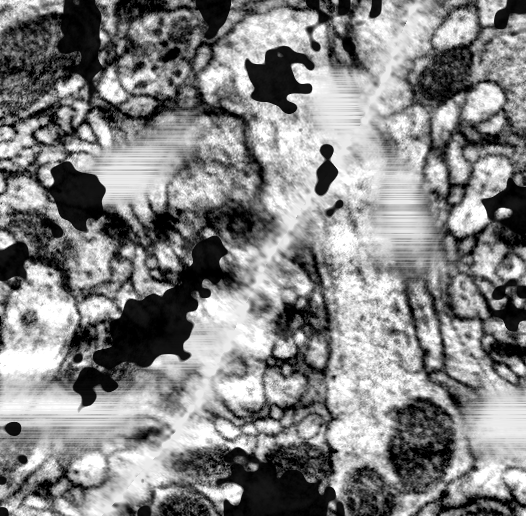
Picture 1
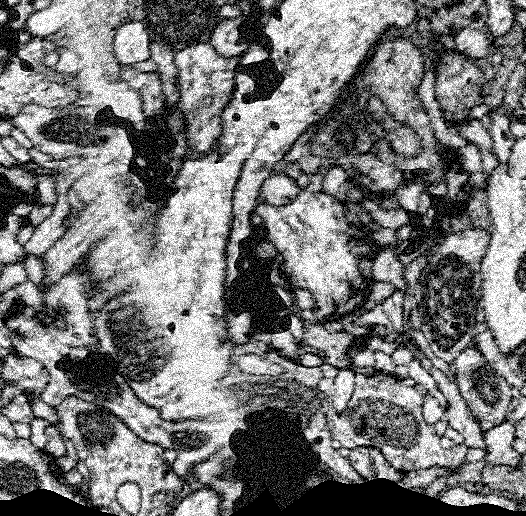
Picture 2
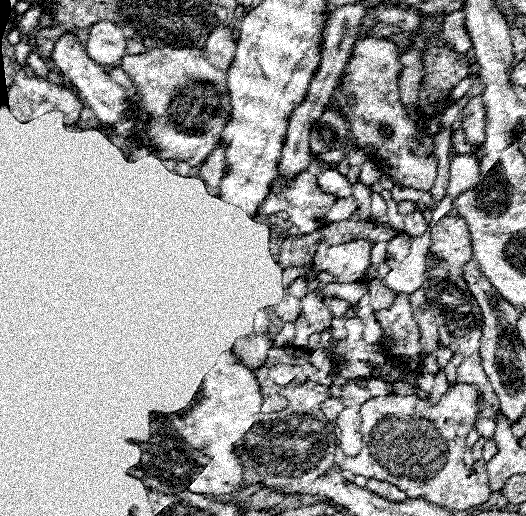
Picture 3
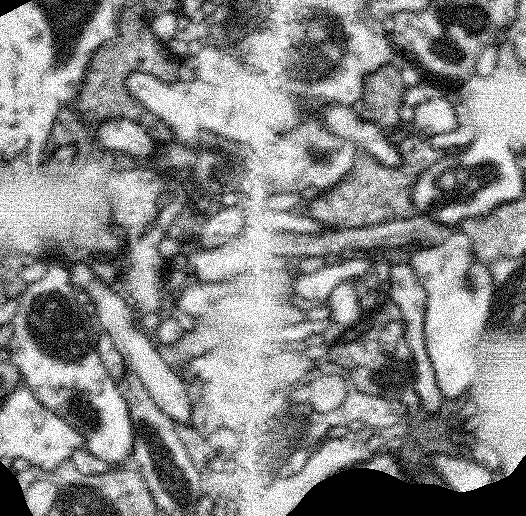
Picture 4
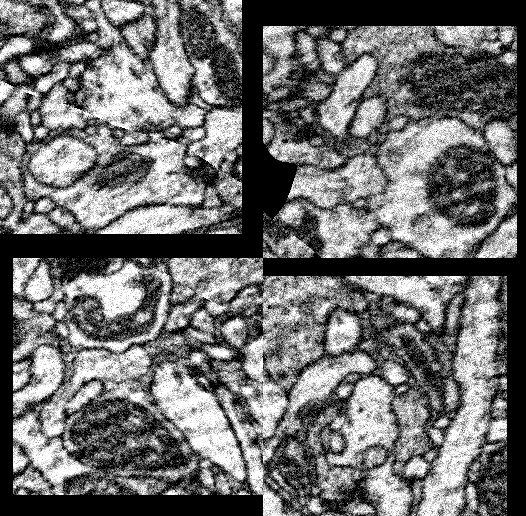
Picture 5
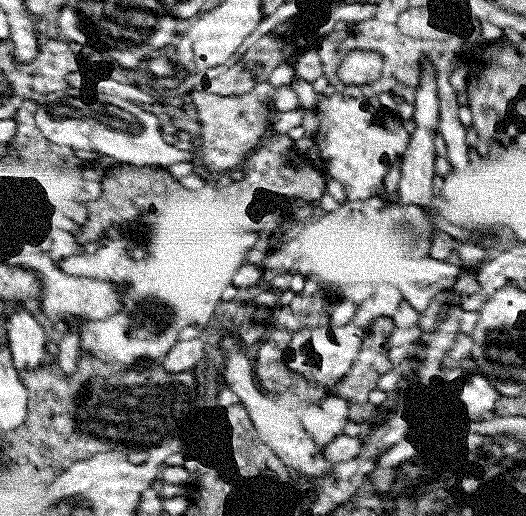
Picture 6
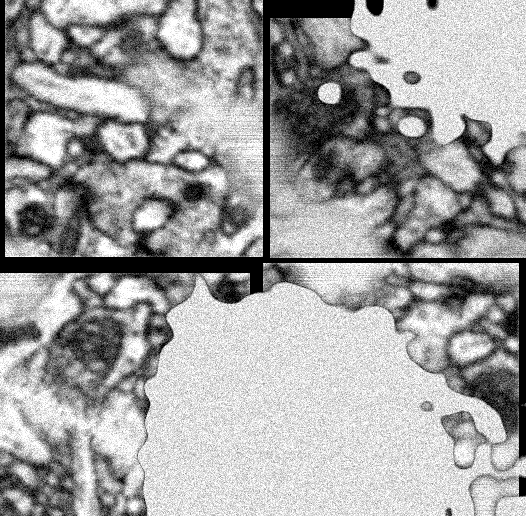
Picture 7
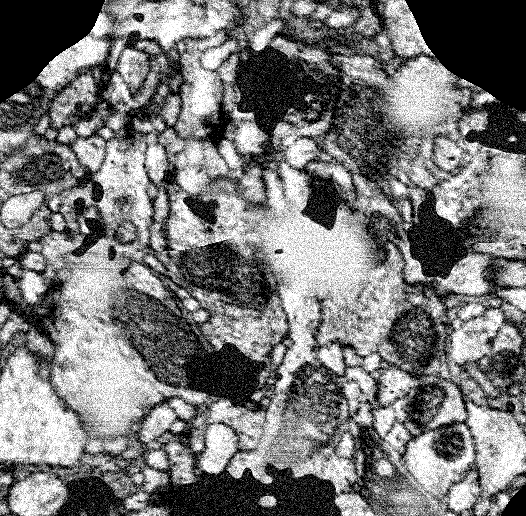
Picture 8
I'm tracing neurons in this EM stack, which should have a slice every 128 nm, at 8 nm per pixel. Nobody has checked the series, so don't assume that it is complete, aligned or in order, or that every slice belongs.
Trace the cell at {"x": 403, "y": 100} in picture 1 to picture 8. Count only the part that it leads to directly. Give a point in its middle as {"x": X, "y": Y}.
{"x": 302, "y": 153}

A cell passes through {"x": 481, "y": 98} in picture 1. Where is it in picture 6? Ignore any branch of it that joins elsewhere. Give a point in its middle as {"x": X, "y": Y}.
{"x": 27, "y": 343}

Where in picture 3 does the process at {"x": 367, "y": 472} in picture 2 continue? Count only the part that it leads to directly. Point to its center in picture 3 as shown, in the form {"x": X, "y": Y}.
{"x": 387, "y": 491}

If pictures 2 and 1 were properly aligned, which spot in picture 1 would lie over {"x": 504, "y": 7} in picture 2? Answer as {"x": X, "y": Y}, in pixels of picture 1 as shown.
{"x": 109, "y": 70}

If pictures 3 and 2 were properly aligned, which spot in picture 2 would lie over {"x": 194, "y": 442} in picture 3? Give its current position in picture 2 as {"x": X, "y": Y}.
{"x": 154, "y": 394}

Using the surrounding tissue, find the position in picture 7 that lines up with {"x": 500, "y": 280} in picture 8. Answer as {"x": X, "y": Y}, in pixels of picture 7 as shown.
{"x": 60, "y": 97}

